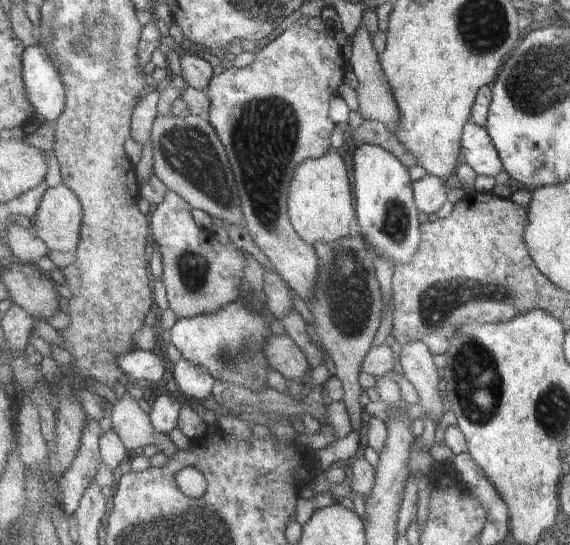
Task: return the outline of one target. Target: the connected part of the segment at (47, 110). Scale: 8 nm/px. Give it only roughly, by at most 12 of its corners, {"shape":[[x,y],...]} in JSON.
{"shape":[[47,50],[24,51],[23,79],[37,117],[55,124],[64,80]]}

